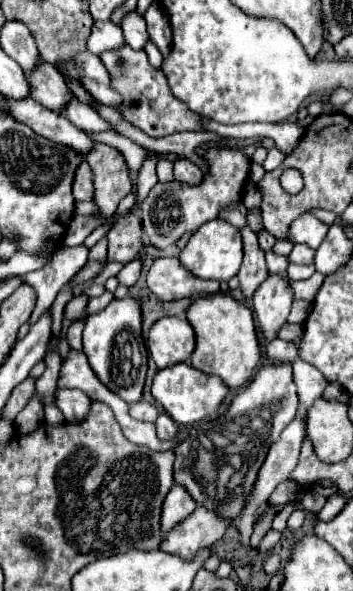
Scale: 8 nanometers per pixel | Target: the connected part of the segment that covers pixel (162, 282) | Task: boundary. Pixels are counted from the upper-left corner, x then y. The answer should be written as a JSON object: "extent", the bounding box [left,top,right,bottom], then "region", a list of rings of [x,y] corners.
{"extent":[148,258,220,302],"region":[[[156,258],[148,272],[148,286],[164,302],[194,294],[216,294],[220,290],[220,284],[212,280],[198,280],[190,272],[184,272],[178,258]]]}

